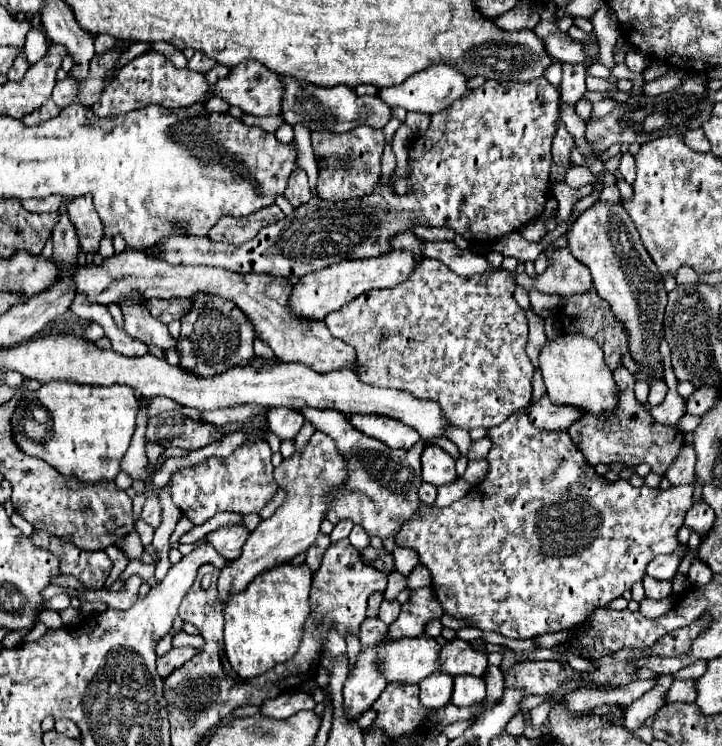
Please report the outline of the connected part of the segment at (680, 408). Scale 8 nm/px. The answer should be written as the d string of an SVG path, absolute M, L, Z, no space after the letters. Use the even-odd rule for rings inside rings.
M662 327L661 330L659 352L661 353L665 367L664 381L668 386L668 392L665 401L663 401L659 407L651 407L651 415L653 415L655 421L661 423L661 425L677 427L679 419L685 415L685 401L683 401L683 399L679 397L679 393L677 393L678 381L673 371L670 347L665 339L664 327Z

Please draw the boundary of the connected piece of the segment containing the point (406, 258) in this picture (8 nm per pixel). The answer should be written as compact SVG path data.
M391 249L379 257L371 257L363 261L341 261L339 265L329 265L327 269L307 273L307 277L301 277L293 289L289 303L293 307L293 313L297 313L299 317L321 321L325 319L327 313L341 309L345 303L349 303L351 299L355 299L357 295L365 291L381 289L381 287L395 287L407 281L415 265L417 265L417 259L413 257L413 253L399 251L399 249Z

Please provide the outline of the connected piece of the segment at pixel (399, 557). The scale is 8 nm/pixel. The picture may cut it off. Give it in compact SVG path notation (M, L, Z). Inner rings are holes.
M407 547L393 551L393 559L395 559L395 571L399 571L405 577L409 577L409 573L419 565L417 553L413 549L407 549Z

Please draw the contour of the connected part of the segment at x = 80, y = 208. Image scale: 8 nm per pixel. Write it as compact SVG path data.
M79 197L73 199L67 205L67 213L77 229L83 253L97 253L99 251L99 241L103 237L103 223L95 211L93 197Z

